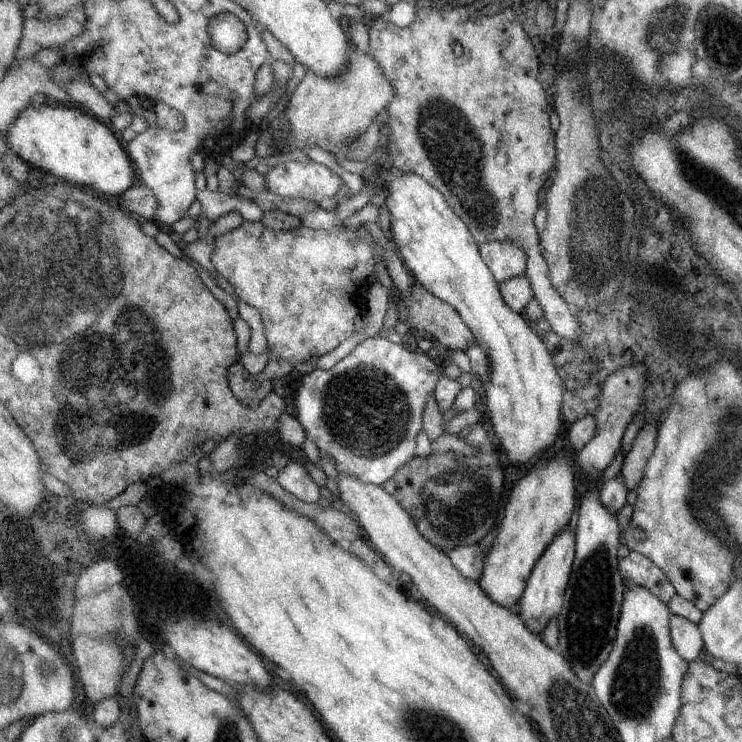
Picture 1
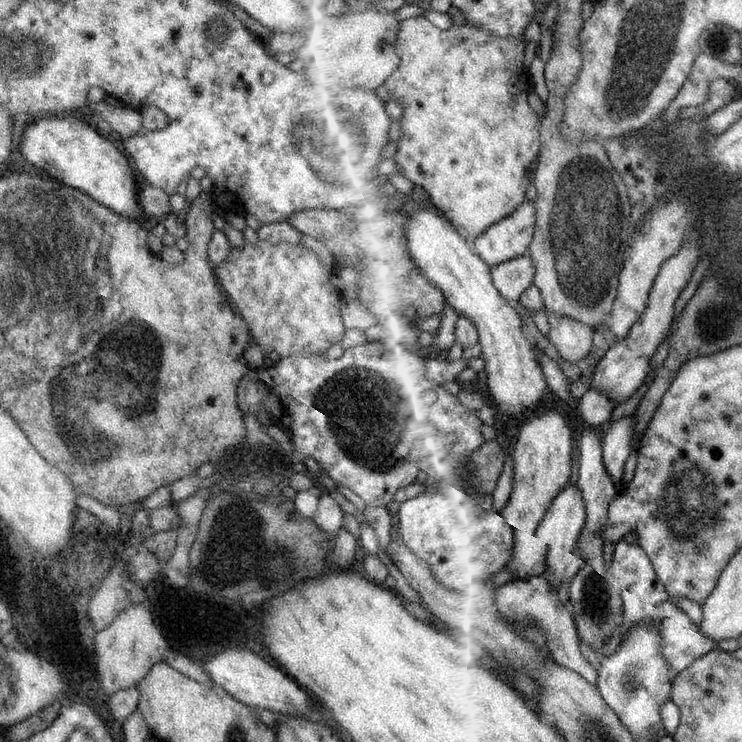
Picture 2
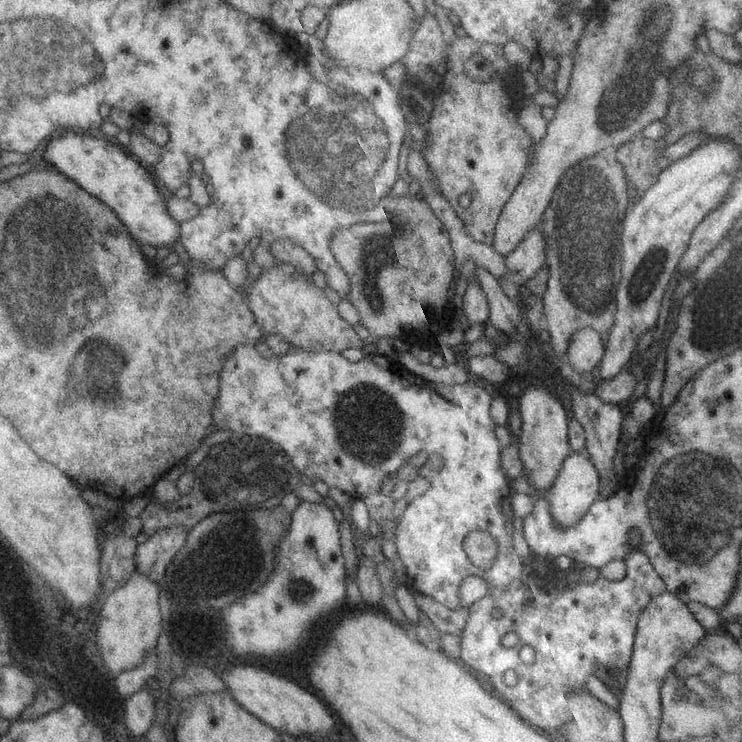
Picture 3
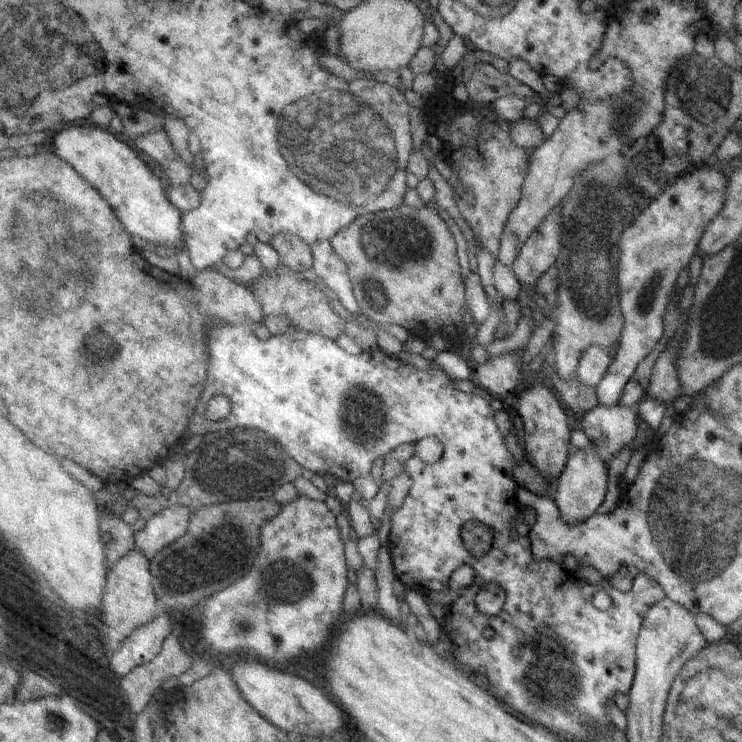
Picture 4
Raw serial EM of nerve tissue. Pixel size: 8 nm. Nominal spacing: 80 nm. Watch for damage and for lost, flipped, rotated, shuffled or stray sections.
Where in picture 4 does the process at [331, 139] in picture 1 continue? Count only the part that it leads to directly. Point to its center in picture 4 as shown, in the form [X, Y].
[385, 32]

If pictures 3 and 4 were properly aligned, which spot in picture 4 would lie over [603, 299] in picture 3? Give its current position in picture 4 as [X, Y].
[607, 310]

